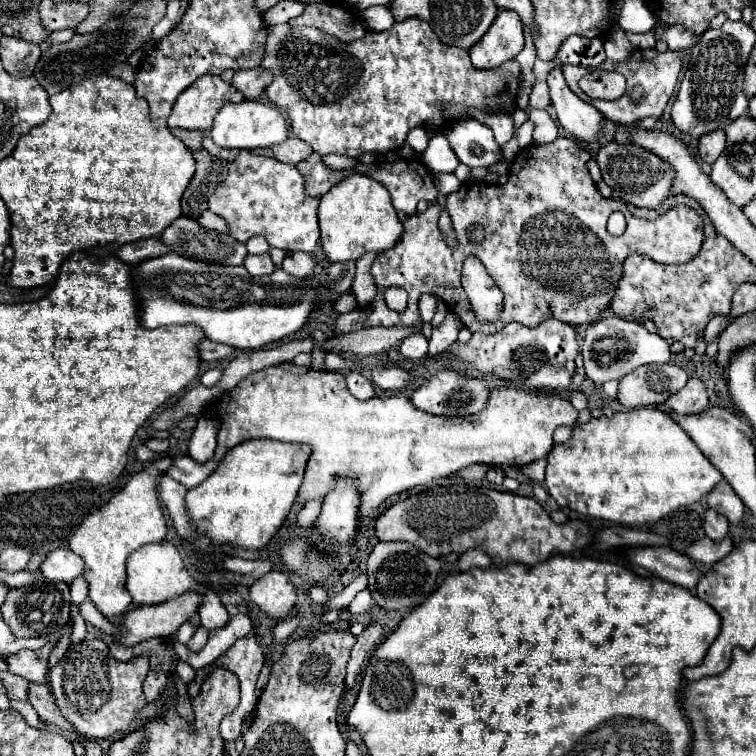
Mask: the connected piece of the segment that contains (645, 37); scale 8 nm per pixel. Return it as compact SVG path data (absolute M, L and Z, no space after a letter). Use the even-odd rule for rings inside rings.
M626 33L626 37L630 39L630 43L636 47L636 49L652 49L656 45L656 39L650 33L642 33L642 35L634 35L634 33Z

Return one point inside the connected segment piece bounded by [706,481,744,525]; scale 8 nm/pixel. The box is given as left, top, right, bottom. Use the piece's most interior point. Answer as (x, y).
(723, 500)

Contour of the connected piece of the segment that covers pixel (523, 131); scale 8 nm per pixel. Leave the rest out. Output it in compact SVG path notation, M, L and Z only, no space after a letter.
M526 121L522 127L518 127L518 145L520 147L528 147L532 145L532 129L534 129L534 123L532 121Z

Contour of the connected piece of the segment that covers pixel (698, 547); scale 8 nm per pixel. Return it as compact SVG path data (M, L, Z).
M702 537L700 541L692 543L686 553L688 553L688 557L692 557L694 561L712 565L712 563L724 559L732 549L734 549L732 537L724 537L724 539L720 539L720 541L712 541L712 539L708 539L708 537Z

